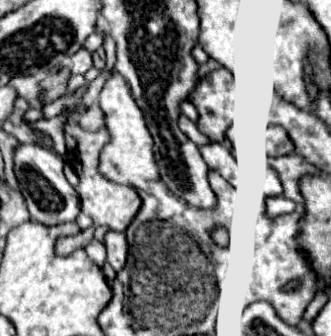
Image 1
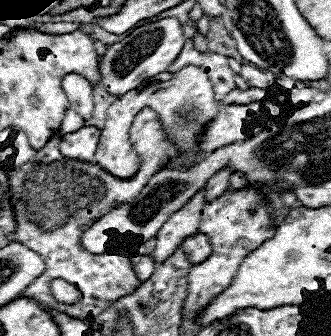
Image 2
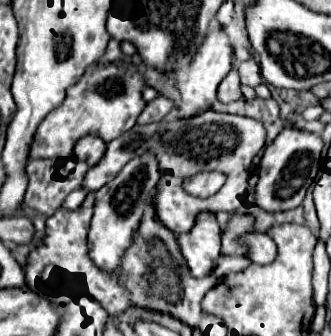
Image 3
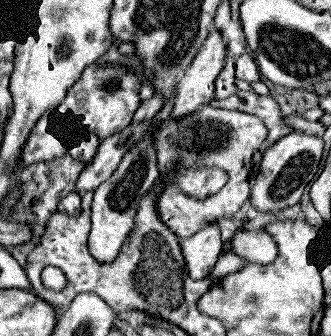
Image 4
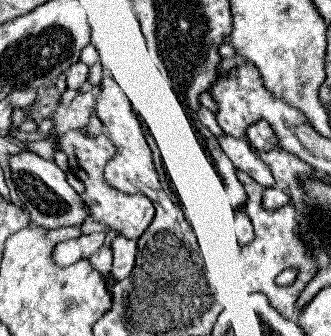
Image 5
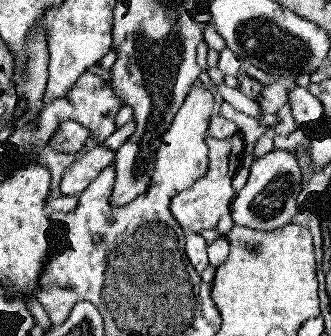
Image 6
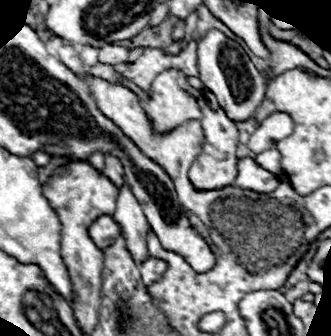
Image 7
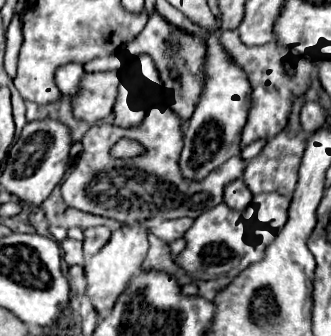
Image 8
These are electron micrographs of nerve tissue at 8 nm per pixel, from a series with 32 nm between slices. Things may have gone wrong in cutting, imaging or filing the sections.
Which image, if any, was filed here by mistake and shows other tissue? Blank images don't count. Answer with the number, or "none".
none

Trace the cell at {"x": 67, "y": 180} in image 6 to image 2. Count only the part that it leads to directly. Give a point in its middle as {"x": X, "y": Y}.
{"x": 183, "y": 224}

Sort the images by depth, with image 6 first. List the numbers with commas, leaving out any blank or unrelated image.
6, 1, 5, 7, 2, 4, 3, 8

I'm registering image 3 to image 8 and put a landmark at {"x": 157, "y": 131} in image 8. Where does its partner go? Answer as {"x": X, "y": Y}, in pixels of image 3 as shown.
{"x": 177, "y": 206}

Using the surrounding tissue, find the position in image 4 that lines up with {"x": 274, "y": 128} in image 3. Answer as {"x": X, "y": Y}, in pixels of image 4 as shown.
{"x": 277, "y": 127}

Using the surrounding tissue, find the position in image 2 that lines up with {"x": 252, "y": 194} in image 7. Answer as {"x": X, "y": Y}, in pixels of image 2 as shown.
{"x": 77, "y": 163}

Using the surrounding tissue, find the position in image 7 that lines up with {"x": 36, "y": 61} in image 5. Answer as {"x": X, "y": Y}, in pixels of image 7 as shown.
{"x": 120, "y": 11}

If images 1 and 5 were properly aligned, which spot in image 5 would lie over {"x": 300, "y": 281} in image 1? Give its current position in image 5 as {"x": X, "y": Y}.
{"x": 292, "y": 274}

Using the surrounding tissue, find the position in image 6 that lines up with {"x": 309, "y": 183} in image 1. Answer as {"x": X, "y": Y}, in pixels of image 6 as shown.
{"x": 37, "y": 181}

